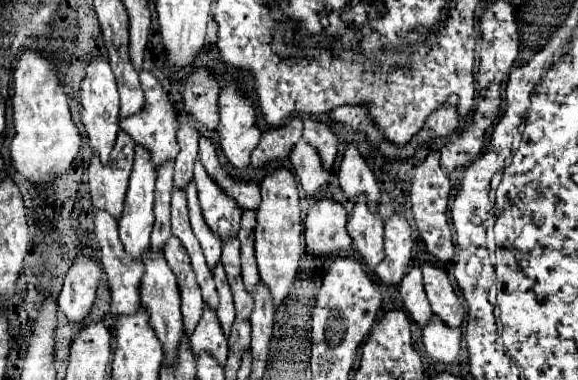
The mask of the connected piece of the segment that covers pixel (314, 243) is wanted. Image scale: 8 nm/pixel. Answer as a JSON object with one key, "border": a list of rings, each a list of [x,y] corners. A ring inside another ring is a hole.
{"border":[[[324,196],[316,200],[304,220],[304,236],[308,252],[316,258],[340,256],[352,252],[352,238],[346,230],[346,208],[332,198]]]}

